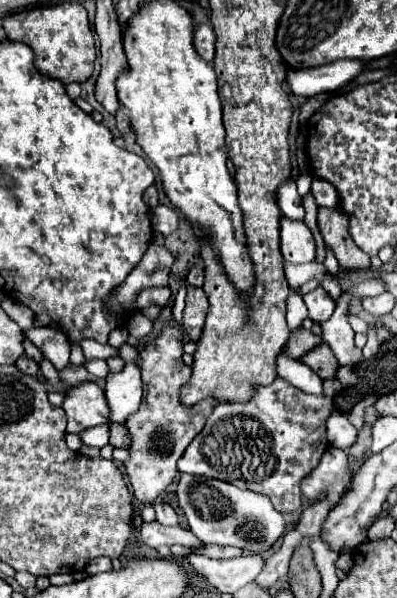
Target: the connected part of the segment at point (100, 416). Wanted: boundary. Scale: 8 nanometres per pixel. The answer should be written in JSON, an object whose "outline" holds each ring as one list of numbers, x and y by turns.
{"outline":[[86,381,64,393,64,411,68,419,68,433,80,433,88,427,108,423,108,403,104,389,98,383]]}

